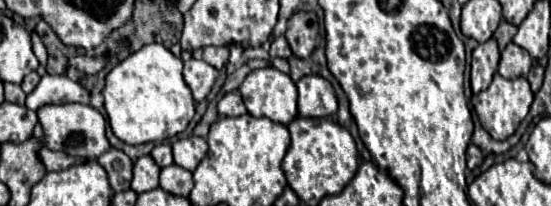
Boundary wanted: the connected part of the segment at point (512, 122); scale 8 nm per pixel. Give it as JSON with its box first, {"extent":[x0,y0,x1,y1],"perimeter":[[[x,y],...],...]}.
{"extent":[474,73,532,141],"perimeter":[[[496,73],[490,87],[477,95],[477,100],[474,111],[482,127],[494,139],[504,141],[528,115],[528,109],[532,105],[532,91],[530,83],[524,77],[504,79]]]}

